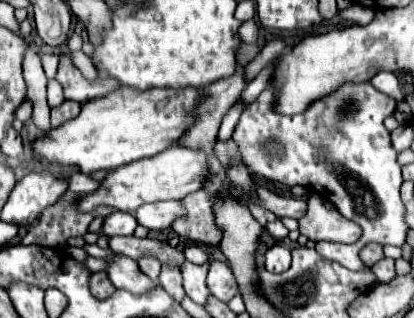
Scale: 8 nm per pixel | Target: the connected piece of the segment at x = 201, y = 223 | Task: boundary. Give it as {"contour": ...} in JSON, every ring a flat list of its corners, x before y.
{"contour":[[199,189,193,193,193,199,183,199,187,217,177,219,171,229,189,241,205,243,205,245,217,245,221,241,221,231,213,223,213,211,211,211,211,199,207,191]]}

